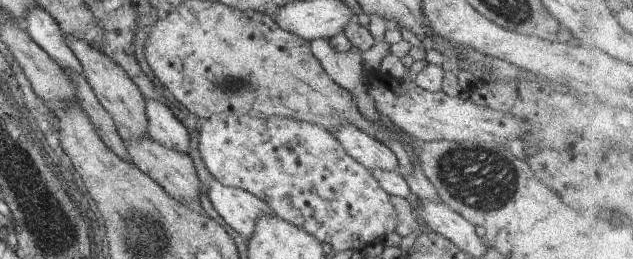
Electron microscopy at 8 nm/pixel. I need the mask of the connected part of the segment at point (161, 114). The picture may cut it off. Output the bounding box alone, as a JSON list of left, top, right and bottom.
[146,99,190,155]

